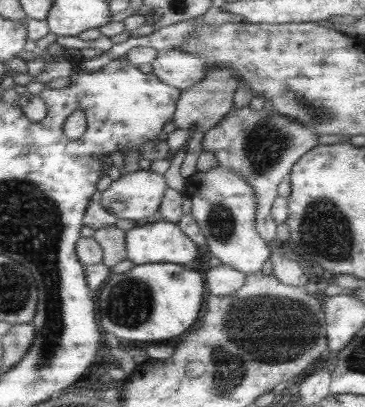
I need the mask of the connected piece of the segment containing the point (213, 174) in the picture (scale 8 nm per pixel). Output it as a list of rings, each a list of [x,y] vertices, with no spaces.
[[[217,165],[206,171],[195,171],[186,178],[185,194],[191,198],[191,215],[199,225],[203,236],[205,236],[211,262],[217,260],[218,264],[237,269],[246,275],[261,271],[265,262],[273,255],[272,249],[263,240],[256,229],[256,196],[253,187],[246,183],[240,174]]]

